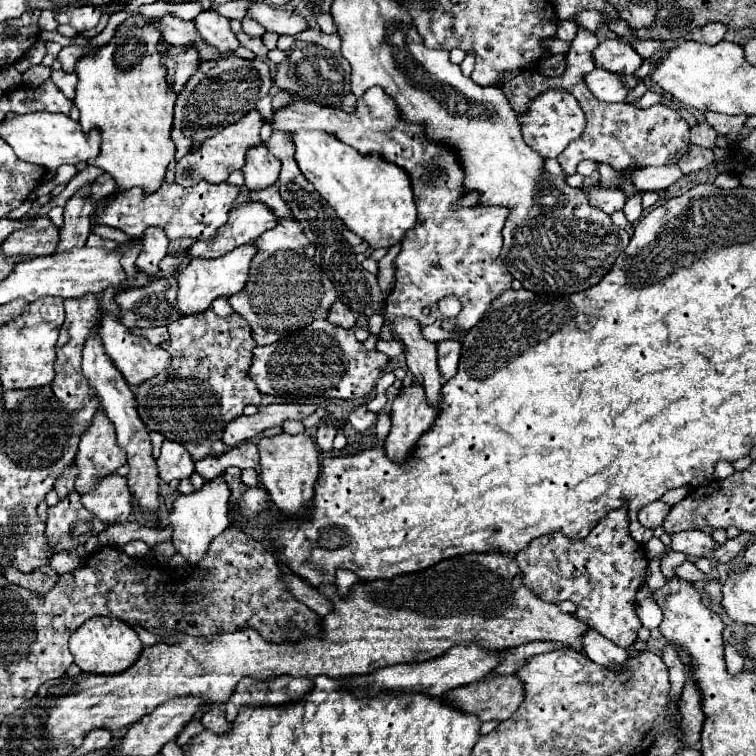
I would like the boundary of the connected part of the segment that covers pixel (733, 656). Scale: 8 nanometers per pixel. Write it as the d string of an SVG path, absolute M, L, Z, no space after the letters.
M725 643L725 661L729 673L739 673L739 669L745 667L745 655L737 651L735 643Z

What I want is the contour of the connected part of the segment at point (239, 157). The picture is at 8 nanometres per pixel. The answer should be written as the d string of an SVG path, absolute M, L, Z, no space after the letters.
M257 109L249 111L245 117L241 117L237 123L231 123L227 125L223 131L219 131L217 135L205 139L201 143L199 149L195 149L193 153L185 155L181 161L177 161L177 167L175 167L175 181L183 187L191 187L195 183L199 183L201 179L203 181L209 181L209 183L221 183L225 181L231 171L235 169L241 169L243 163L245 163L245 153L259 145L261 143L261 137L259 137L259 131L263 127L263 117Z

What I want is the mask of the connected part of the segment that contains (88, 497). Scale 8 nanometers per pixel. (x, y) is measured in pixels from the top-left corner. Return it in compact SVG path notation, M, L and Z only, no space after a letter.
M107 475L93 491L81 497L81 503L105 525L125 523L131 513L127 479L119 475Z

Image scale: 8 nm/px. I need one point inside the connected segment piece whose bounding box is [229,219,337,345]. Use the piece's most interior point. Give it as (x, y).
(286, 291)

